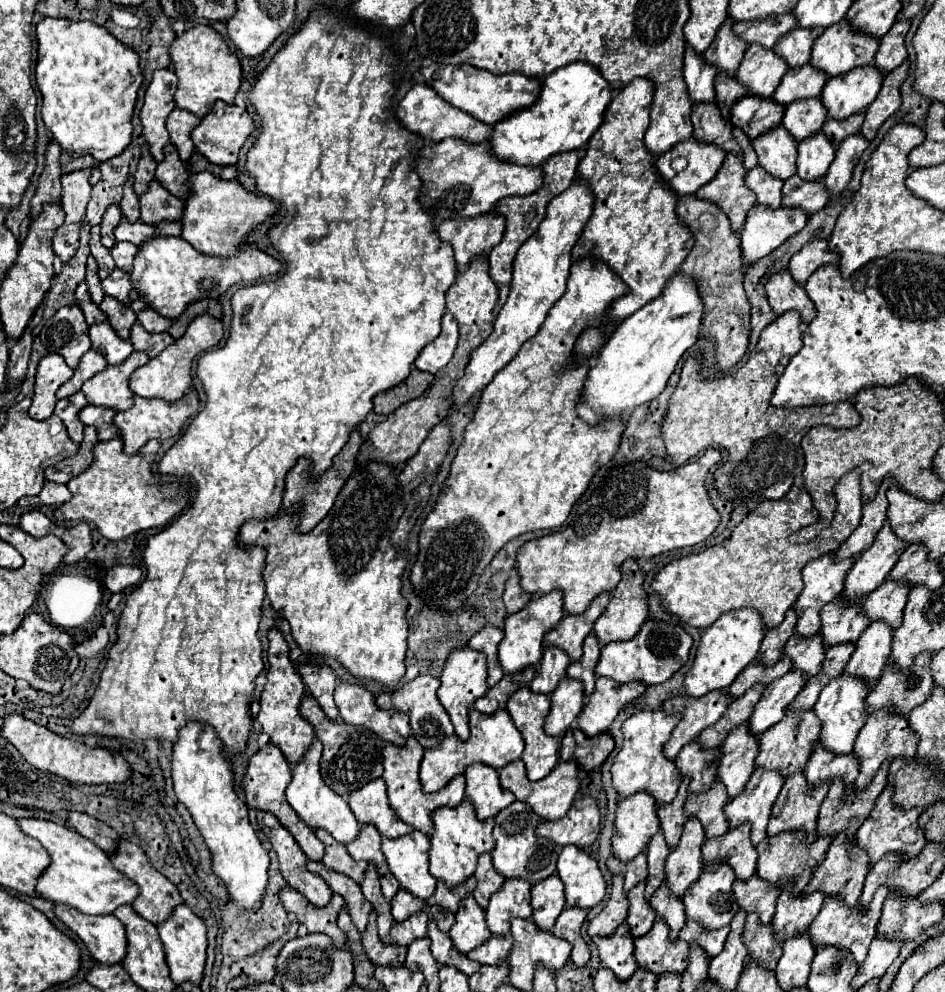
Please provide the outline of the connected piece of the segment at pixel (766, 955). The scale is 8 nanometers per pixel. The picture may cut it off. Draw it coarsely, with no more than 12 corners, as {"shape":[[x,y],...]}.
{"shape":[[758,914],[746,918],[744,944],[748,956],[774,970],[782,946],[772,924],[760,924]]}

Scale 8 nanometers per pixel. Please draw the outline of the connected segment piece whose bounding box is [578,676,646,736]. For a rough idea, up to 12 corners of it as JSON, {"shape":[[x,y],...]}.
{"shape":[[600,676],[578,714],[586,736],[608,732],[618,712],[646,690]]}

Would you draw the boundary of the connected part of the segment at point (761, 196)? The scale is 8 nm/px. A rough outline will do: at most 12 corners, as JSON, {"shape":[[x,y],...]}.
{"shape":[[756,166],[746,176],[758,204],[778,208],[784,180]]}

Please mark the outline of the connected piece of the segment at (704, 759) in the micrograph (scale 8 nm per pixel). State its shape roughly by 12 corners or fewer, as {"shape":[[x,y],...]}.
{"shape":[[686,744],[676,764],[690,776],[690,792],[706,790],[716,776],[720,748]]}

